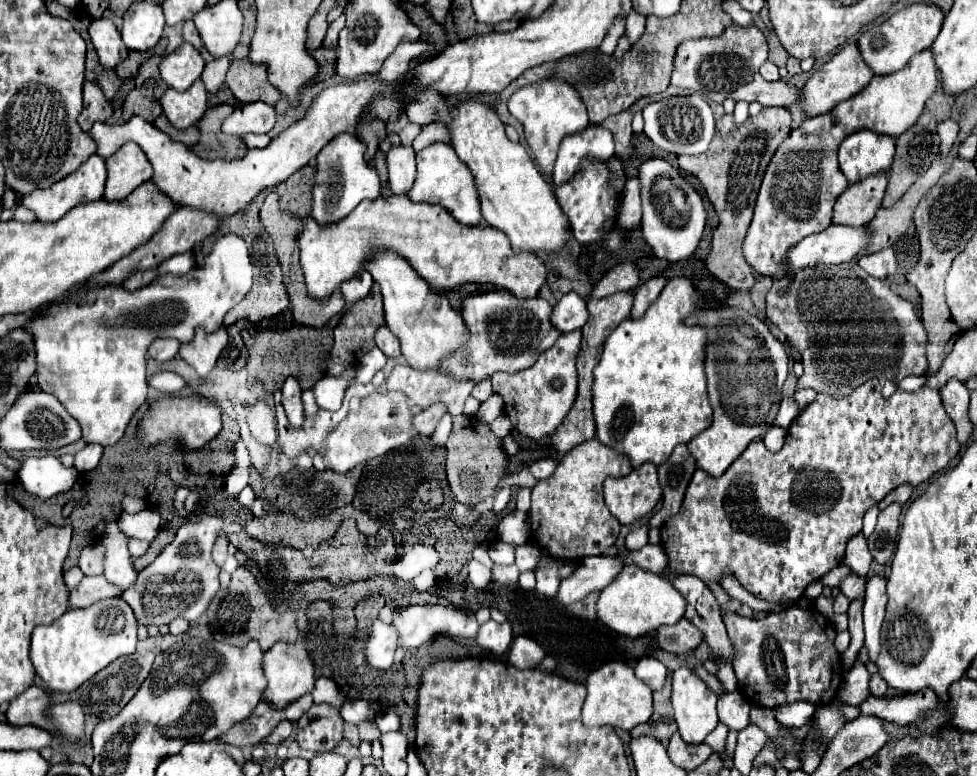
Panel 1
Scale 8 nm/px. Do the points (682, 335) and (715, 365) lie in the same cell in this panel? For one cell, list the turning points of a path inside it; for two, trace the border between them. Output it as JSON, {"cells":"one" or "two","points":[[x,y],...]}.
{"cells":"two","points":[[690,441],[712,425],[713,414],[712,405],[708,398],[707,380],[704,370],[707,328],[687,325],[685,323],[685,319],[701,306]]}

